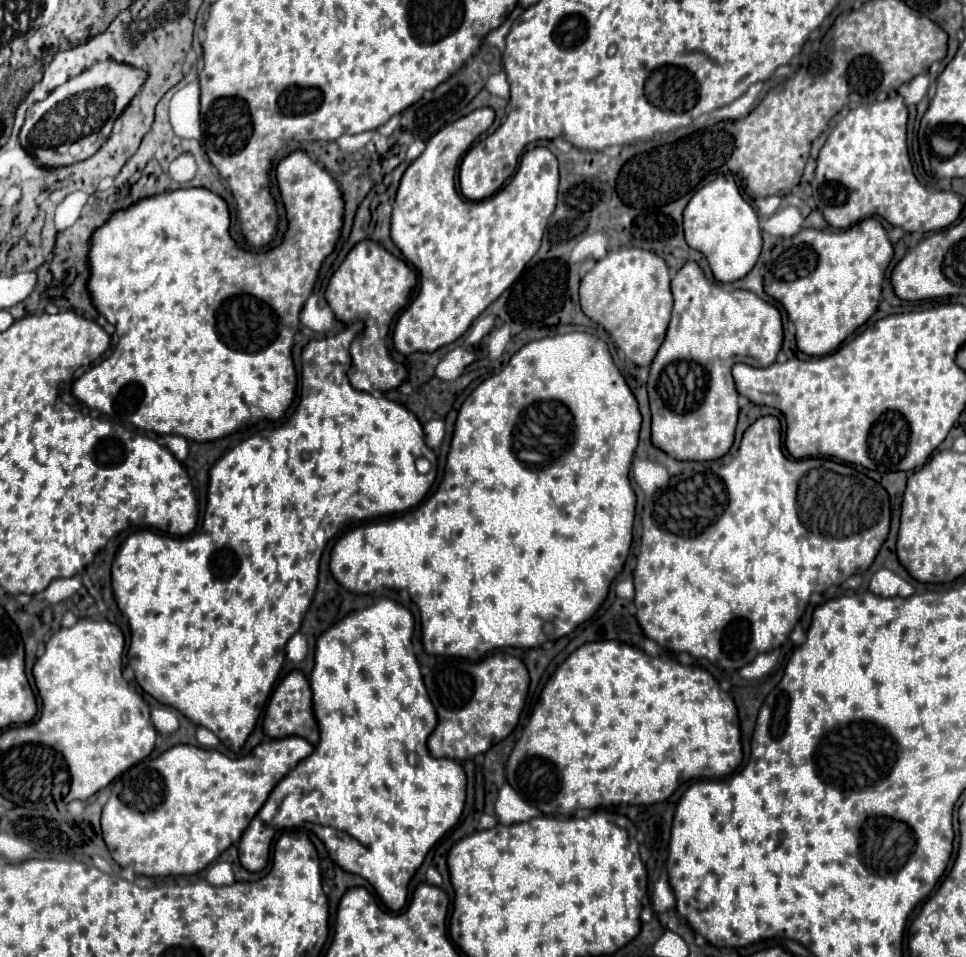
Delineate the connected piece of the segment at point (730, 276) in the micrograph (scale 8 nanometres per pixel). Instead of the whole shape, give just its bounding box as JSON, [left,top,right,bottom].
[683,174,761,282]

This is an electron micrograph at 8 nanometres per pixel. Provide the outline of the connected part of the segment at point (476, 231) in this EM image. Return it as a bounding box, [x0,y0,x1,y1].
[391,108,559,354]

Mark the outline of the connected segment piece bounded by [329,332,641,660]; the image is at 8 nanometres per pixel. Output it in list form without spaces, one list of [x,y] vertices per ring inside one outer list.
[[[569,332],[561,336],[533,340],[513,354],[501,374],[483,380],[463,402],[455,422],[445,476],[437,492],[427,498],[419,506],[419,510],[411,510],[391,520],[361,524],[343,534],[331,550],[331,574],[341,586],[357,594],[369,594],[377,588],[407,590],[411,600],[421,610],[423,648],[427,654],[479,660],[497,648],[533,648],[547,640],[567,636],[599,610],[599,606],[607,598],[611,582],[623,570],[625,558],[629,554],[635,516],[635,492],[629,482],[629,468],[633,452],[637,448],[639,428],[641,414],[637,408],[637,400],[625,384],[625,378],[613,364],[607,344],[603,340],[597,340],[593,334],[587,332]]]

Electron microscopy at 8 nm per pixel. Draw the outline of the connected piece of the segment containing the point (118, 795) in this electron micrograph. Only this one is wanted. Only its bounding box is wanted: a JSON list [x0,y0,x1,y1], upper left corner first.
[101,736,313,876]

